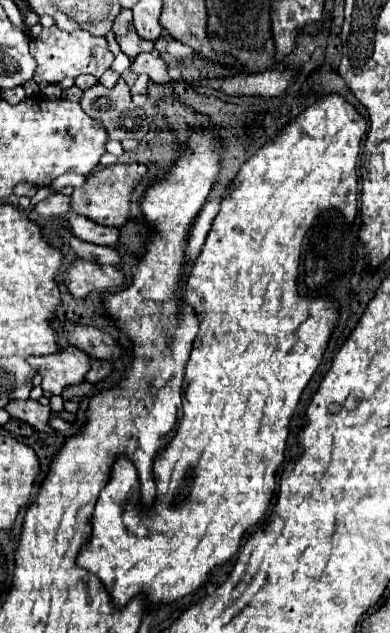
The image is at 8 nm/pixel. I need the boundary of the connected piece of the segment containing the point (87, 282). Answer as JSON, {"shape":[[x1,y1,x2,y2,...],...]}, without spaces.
{"shape":[[75,259,63,281,73,297,85,297,91,291,109,291,123,285,123,275,113,265,99,265,95,261]]}

